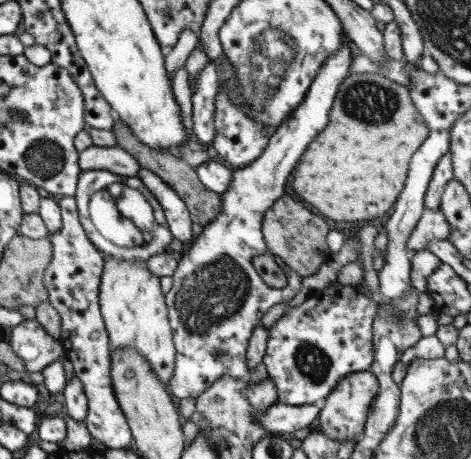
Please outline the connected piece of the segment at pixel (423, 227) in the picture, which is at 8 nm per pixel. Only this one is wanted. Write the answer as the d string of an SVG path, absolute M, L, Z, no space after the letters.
M423 209L416 226L413 228L407 242L407 255L412 258L412 255L417 250L423 250L426 247L427 240L443 241L448 236L449 226L443 213L439 209L427 210Z

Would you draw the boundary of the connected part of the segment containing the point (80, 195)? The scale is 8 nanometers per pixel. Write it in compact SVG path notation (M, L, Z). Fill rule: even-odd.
M103 169L82 170L73 198L85 237L103 257L146 262L151 256L167 251L173 240L167 224L155 224L153 221L152 212L161 212L161 205L139 177L124 177Z

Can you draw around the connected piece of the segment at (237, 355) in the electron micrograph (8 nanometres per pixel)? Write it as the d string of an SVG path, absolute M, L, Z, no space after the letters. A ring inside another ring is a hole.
M342 29L340 36L339 49L335 53L327 55L327 59L323 59L321 67L315 73L315 79L311 81L311 86L307 87L307 91L303 95L303 99L297 103L297 108L289 111L289 115L273 128L261 155L243 168L232 168L229 186L225 188L223 194L219 194L221 195L219 215L203 226L203 231L195 237L195 242L189 246L187 252L177 255L176 268L171 276L172 286L164 295L167 320L175 349L173 375L165 386L175 401L183 398L194 399L224 375L247 381L250 372L246 366L245 354L248 338L253 334L253 327L261 322L261 316L270 307L277 303L286 303L300 291L301 277L291 271L278 257L274 257L273 261L285 273L286 286L284 289L268 288L253 269L251 259L268 251L261 233L263 214L275 200L284 194L285 182L287 182L289 174L293 172L301 152L315 138L315 134L325 126L327 112L335 98L335 92L339 89L343 79L349 75L349 66L351 66L351 58L355 50L353 47L349 48L350 40L342 32Z

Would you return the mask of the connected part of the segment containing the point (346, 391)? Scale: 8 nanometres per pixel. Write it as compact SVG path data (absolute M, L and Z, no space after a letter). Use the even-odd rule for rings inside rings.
M368 371L353 372L338 380L337 384L331 388L331 392L320 403L319 431L325 436L329 436L329 440L356 443L363 432L369 405L371 405L377 389L378 382L375 376Z

